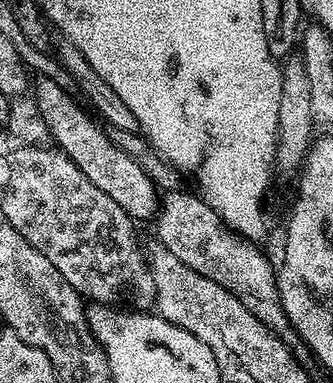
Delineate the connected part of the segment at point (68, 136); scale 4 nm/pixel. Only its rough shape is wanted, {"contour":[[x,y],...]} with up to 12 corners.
{"contour":[[52,78],[32,95],[55,146],[134,221],[158,189]]}

